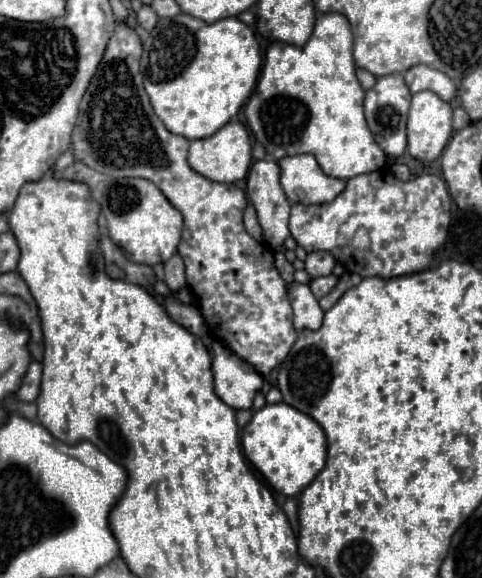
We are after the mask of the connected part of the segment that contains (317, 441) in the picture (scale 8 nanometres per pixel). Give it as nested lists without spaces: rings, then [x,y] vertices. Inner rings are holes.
[[[286,403],[266,405],[252,415],[242,431],[242,449],[272,489],[288,497],[302,493],[326,463],[326,437],[322,427]]]

